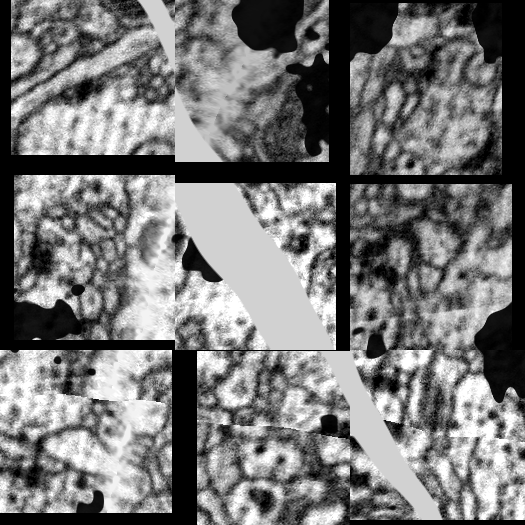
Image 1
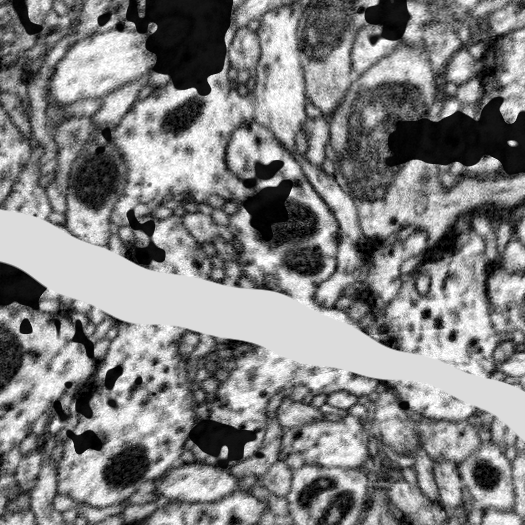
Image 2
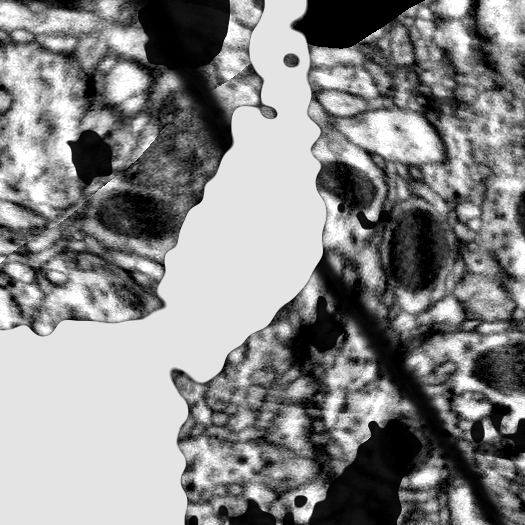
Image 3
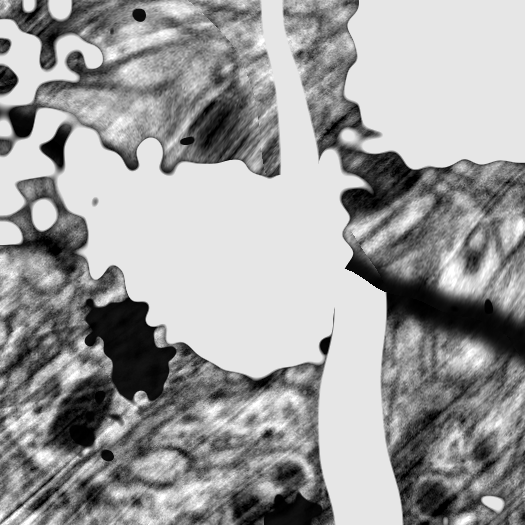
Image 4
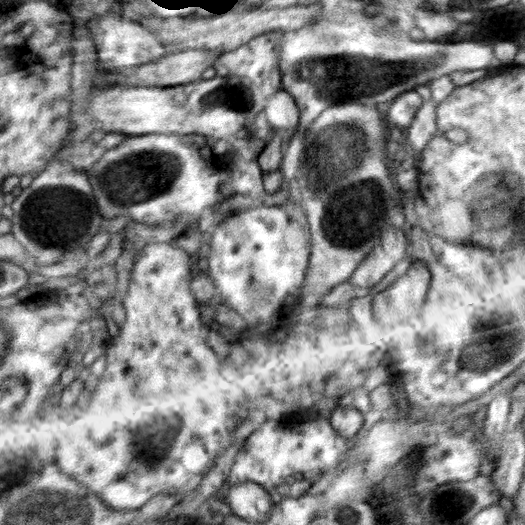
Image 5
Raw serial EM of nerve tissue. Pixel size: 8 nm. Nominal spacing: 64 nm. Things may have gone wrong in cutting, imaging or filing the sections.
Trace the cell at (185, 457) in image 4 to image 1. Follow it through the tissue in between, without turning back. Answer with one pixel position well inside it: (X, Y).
(82, 450)

